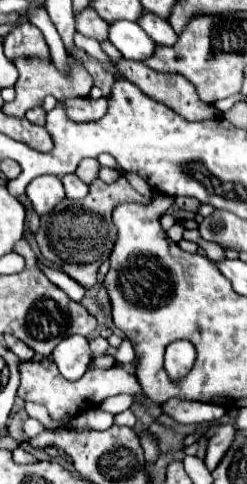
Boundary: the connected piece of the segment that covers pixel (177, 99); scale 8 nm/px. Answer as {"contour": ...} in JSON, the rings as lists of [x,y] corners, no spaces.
{"contour":[[[127,59],[119,61],[119,65],[115,63],[115,67],[117,67],[131,83],[135,83],[141,91],[149,93],[149,97],[153,97],[153,99],[157,99],[157,101],[169,105],[175,113],[179,113],[181,117],[185,117],[185,119],[189,119],[189,121],[205,121],[205,119],[219,119],[219,117],[221,117],[221,113],[219,113],[213,105],[203,103],[203,101],[199,99],[195,87],[193,87],[183,75],[177,75],[177,73],[173,73],[173,75],[157,73],[157,71],[153,71],[151,67],[147,67],[145,63],[127,61]]]}

